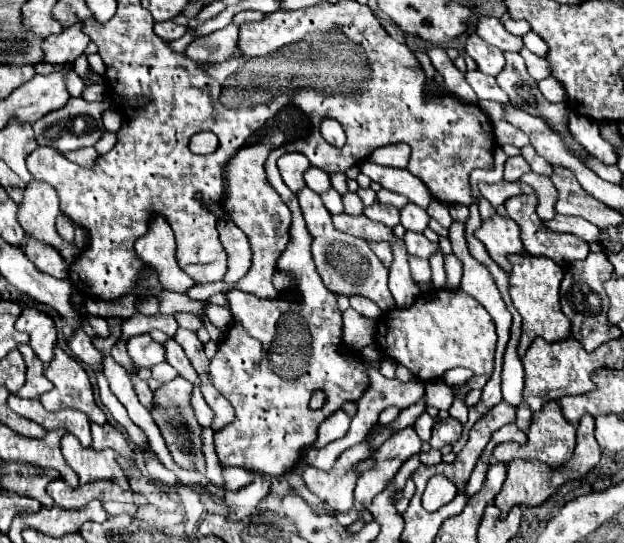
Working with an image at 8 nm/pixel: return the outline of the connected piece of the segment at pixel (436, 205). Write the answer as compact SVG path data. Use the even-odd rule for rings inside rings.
M433 200L433 202L429 204L427 212L429 212L429 216L431 216L431 218L435 218L443 228L449 228L449 226L451 226L451 222L453 222L453 218L449 216L449 208L447 208L447 204L443 204L443 202Z

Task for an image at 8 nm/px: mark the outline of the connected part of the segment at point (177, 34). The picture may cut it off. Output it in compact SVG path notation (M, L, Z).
M167 20L167 22L155 22L155 34L157 34L159 38L163 38L165 42L177 40L177 38L181 38L185 32L187 32L185 26L177 26L177 24L173 24L171 20Z

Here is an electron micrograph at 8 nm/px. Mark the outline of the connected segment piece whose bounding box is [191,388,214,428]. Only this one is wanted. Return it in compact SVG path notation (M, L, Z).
M193 388L191 406L193 406L193 410L195 410L197 422L199 422L203 428L210 427L214 419L214 412L209 410L209 406L207 406L207 402L205 402L205 398L203 398L203 394L201 394L199 388Z

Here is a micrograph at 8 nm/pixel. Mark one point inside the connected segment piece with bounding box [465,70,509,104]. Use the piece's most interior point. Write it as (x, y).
(486, 88)

